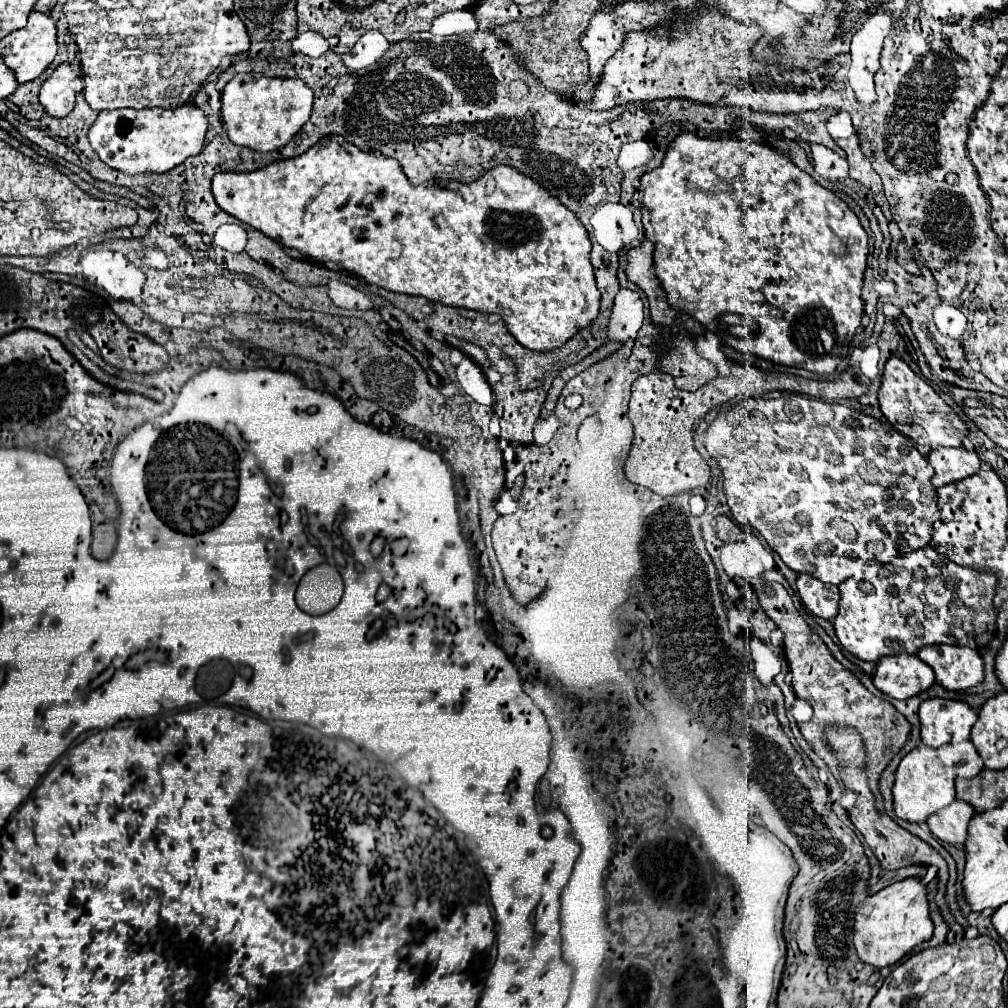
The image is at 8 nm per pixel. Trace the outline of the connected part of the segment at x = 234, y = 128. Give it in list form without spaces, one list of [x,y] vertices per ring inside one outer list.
[[[236,74],[222,90],[222,120],[228,138],[256,152],[272,152],[286,146],[310,120],[312,90],[296,78],[268,78],[262,74]]]

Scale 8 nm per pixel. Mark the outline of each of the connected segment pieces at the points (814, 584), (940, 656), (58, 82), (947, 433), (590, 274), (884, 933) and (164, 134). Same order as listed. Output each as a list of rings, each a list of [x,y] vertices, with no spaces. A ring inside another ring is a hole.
[[[798,574],[798,594],[804,602],[804,606],[826,620],[834,620],[838,614],[838,604],[840,604],[840,594],[838,586],[834,584],[824,584],[814,576],[808,574]]]
[[[924,646],[918,656],[934,670],[936,682],[946,690],[968,690],[984,678],[984,662],[978,650],[966,646]]]
[[[60,64],[50,74],[50,78],[44,80],[40,94],[38,94],[38,100],[50,116],[64,118],[72,112],[74,100],[76,100],[76,92],[70,86],[72,78],[74,78],[74,74],[72,74],[70,64]]]
[[[892,356],[886,362],[884,374],[882,374],[882,386],[878,390],[880,410],[886,416],[886,420],[906,438],[910,438],[916,444],[926,444],[930,448],[938,446],[952,446],[962,448],[964,438],[968,438],[968,420],[964,414],[954,410],[940,392],[922,376],[918,376],[902,358]]]
[[[328,136],[296,158],[274,162],[254,172],[220,172],[212,178],[212,192],[214,192],[216,204],[230,216],[238,218],[240,222],[264,232],[268,238],[276,236],[284,246],[298,248],[300,252],[304,252],[306,256],[318,262],[334,262],[342,270],[364,278],[368,284],[376,284],[376,286],[382,286],[384,290],[402,292],[408,296],[424,296],[428,300],[434,300],[446,306],[460,306],[460,308],[470,308],[470,310],[478,310],[486,314],[498,314],[502,316],[504,324],[514,334],[514,338],[530,350],[546,352],[546,350],[560,348],[574,334],[586,328],[598,316],[598,310],[600,310],[600,292],[596,288],[594,266],[590,264],[590,240],[582,222],[574,216],[574,212],[570,212],[564,204],[560,204],[560,200],[552,198],[540,184],[522,176],[518,170],[510,166],[502,166],[502,164],[494,166],[484,176],[480,176],[478,180],[470,184],[426,182],[426,184],[412,186],[394,158],[378,156],[372,152],[360,152],[354,144],[346,142],[342,136]]]
[[[906,878],[894,882],[880,892],[866,898],[856,910],[852,944],[862,962],[876,968],[892,966],[900,962],[914,946],[928,940],[934,932],[934,922],[930,918],[926,886],[918,878]]]
[[[184,104],[174,110],[116,108],[98,114],[96,122],[88,130],[88,140],[102,162],[124,174],[162,174],[182,164],[186,158],[200,154],[200,150],[204,148],[206,130],[208,118],[194,104]]]

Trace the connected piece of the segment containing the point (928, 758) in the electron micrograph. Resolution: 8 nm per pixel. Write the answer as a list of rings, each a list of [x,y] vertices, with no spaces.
[[[972,742],[962,744],[946,744],[940,748],[930,748],[926,744],[916,746],[902,760],[898,770],[894,772],[894,812],[900,820],[906,822],[924,822],[934,810],[948,806],[954,800],[954,778],[966,776],[972,778],[984,768],[982,758]]]

